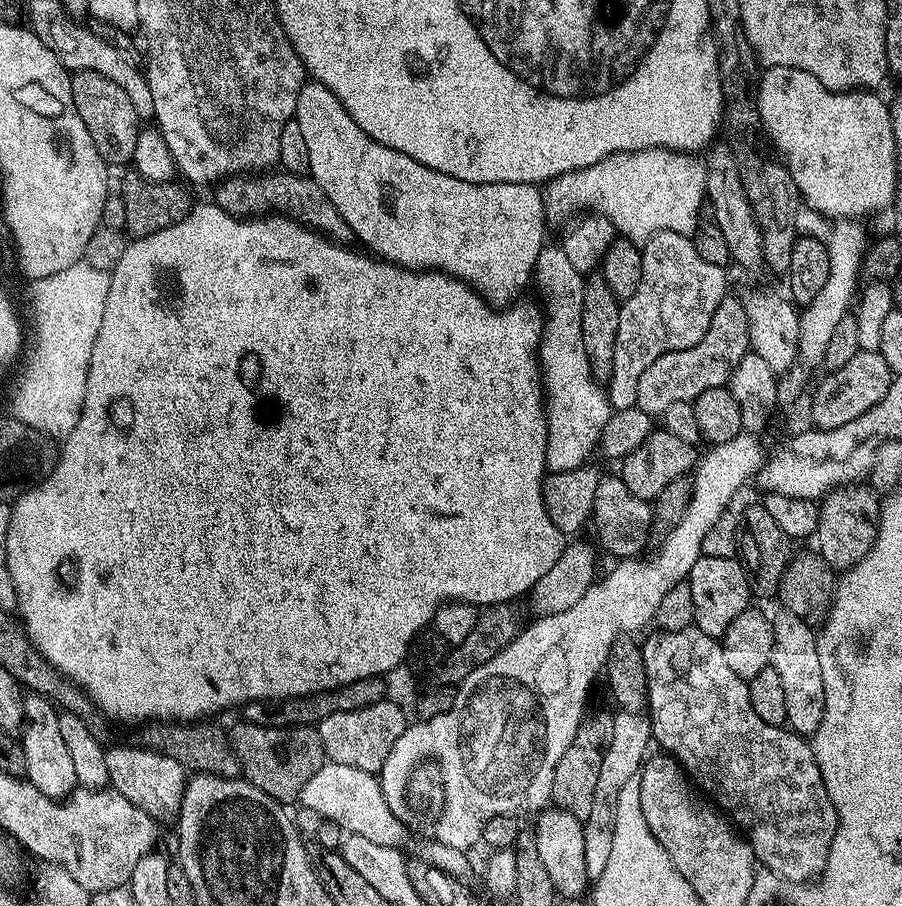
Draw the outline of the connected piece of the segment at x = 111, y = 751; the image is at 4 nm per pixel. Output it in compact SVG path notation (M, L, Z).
M137 746L137 748L109 747L106 755L110 770L110 784L115 791L130 798L134 806L138 806L153 818L175 821L179 817L186 785L184 765L164 752L155 752L154 749L143 746Z

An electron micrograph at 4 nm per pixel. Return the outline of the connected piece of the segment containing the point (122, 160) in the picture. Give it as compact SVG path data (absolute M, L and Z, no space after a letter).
M78 72L72 76L72 93L78 118L86 122L86 130L90 130L90 138L94 138L98 154L102 154L105 164L109 166L131 165L137 155L136 147L140 144L140 116L128 91L125 85L110 82L110 78L97 72Z

